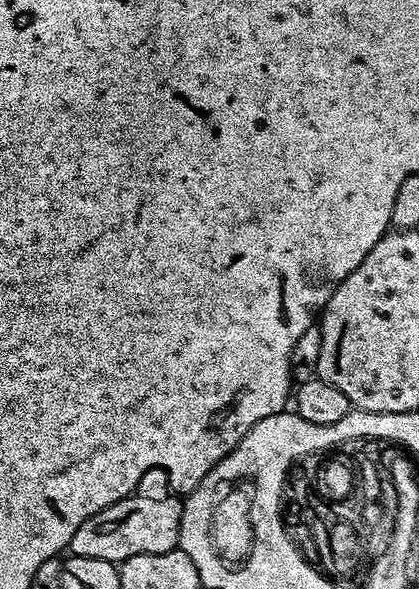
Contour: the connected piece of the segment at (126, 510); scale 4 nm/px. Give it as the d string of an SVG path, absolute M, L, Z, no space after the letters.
M132 495L105 507L105 511L97 511L81 527L77 527L77 535L73 535L69 546L76 557L89 559L105 559L121 562L133 555L142 553L164 553L176 548L179 543L179 528L183 507L180 498L171 497L139 497Z

